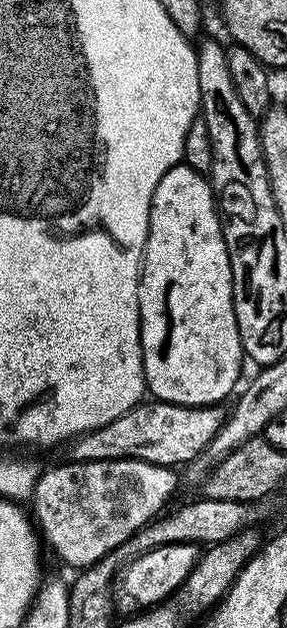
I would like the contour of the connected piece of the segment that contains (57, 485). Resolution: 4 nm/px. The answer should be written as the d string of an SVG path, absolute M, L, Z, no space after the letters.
M138 458L62 462L62 466L38 473L31 514L44 545L48 549L50 546L77 572L119 548L123 540L157 518L170 505L169 497L177 490L177 478L173 475L176 473L170 467L156 466Z

